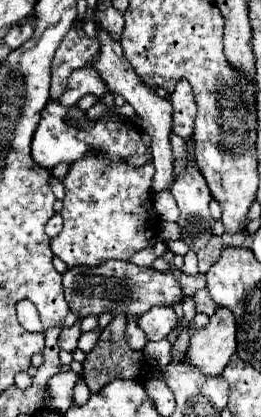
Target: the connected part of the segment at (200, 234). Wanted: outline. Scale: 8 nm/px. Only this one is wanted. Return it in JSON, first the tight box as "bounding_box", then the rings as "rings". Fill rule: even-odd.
{"bounding_box":[169,132,215,274],"rings":[[[171,132],[169,136],[171,140],[171,148],[173,148],[173,184],[171,184],[171,194],[181,210],[181,218],[179,218],[179,226],[181,226],[181,234],[183,234],[183,242],[187,242],[191,246],[191,252],[185,256],[185,266],[183,266],[183,272],[185,274],[197,274],[197,248],[207,244],[209,238],[211,238],[211,230],[213,230],[213,224],[215,220],[211,218],[211,212],[209,212],[209,202],[211,202],[211,194],[209,194],[209,188],[205,184],[205,178],[201,176],[197,164],[189,158],[189,152],[187,152],[187,144],[183,138],[179,138],[175,132]]]}

